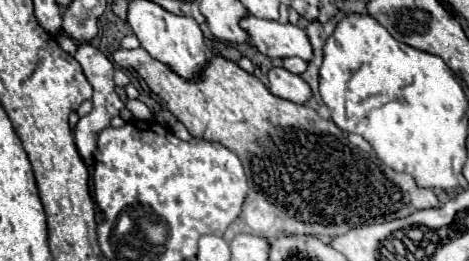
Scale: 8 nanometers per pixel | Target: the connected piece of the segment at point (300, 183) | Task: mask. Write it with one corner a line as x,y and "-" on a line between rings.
143,47
119,49
113,53
113,61
135,73
139,81
149,87
151,95
165,105
165,109
171,111
193,137
217,141
241,159
249,179
247,199
263,201
263,207
273,215
273,223
263,225
263,229
269,229
263,237
275,237
279,233
305,233
333,239
335,235
343,235
355,227
403,219
419,209
439,207
439,199
431,189
419,187
411,175
397,173
377,155
369,155
355,147
347,139
345,131
341,131
333,121
319,117
315,109
275,97
255,75
243,71
237,63
225,57
209,57
203,71
199,71
195,79
179,77
165,63
153,59

